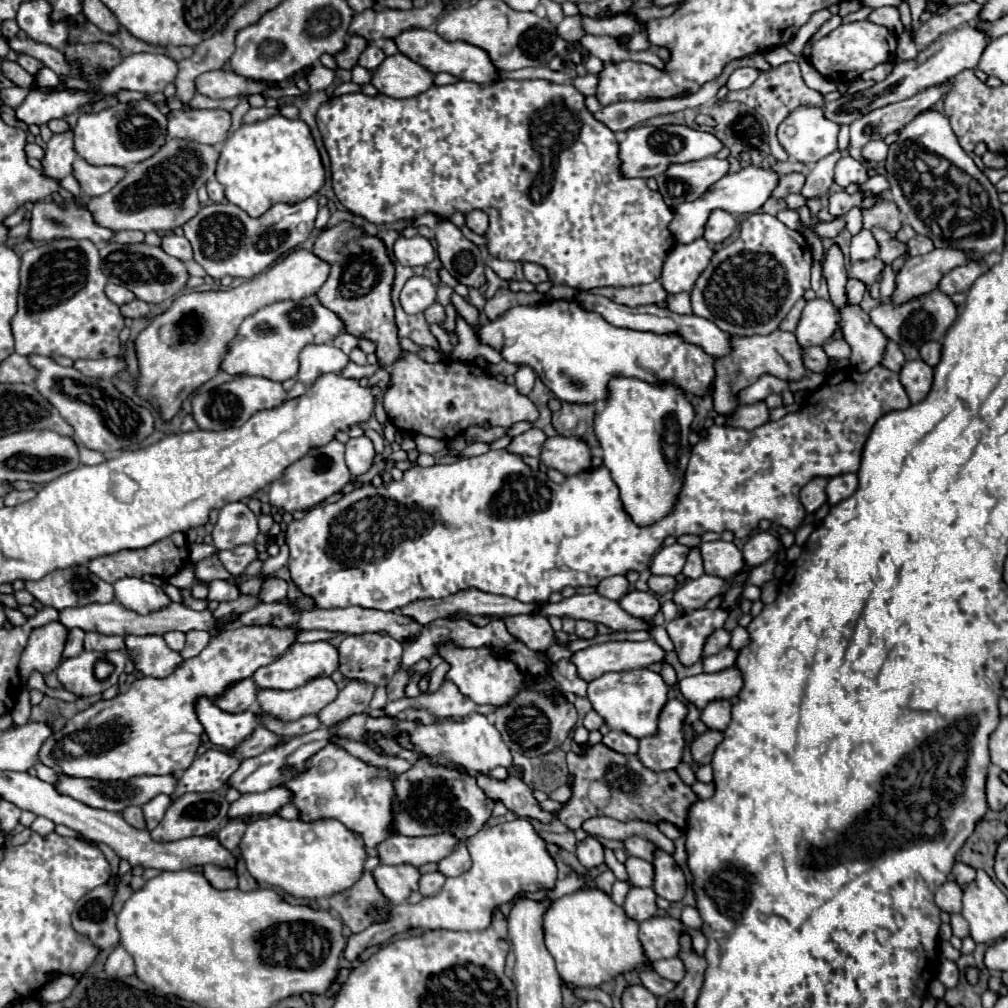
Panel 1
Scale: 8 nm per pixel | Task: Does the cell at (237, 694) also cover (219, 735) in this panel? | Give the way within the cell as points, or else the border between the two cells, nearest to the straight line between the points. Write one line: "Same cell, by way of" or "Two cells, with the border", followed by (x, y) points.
Two cells, with the border (215, 702), (215, 704), (220, 709), (222, 709), (222, 711), (233, 714), (243, 713), (248, 709), (254, 708)

